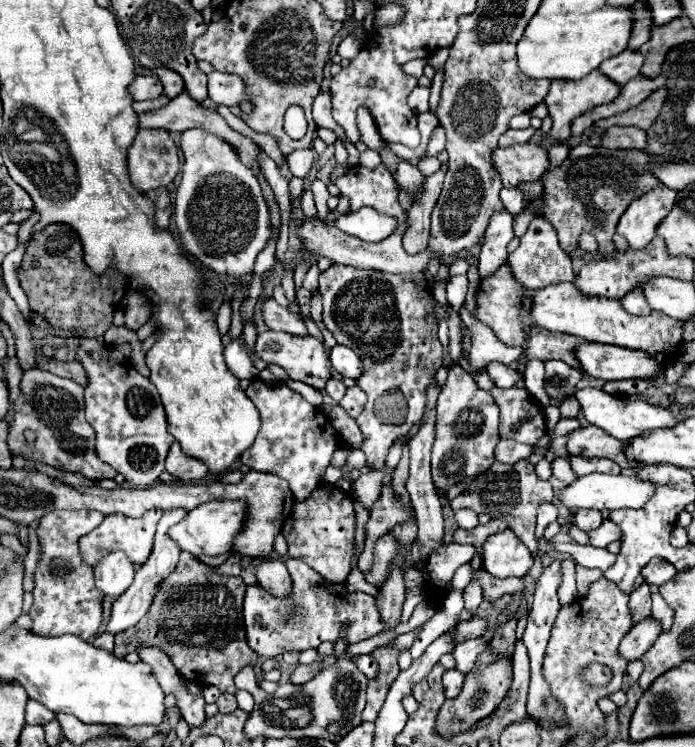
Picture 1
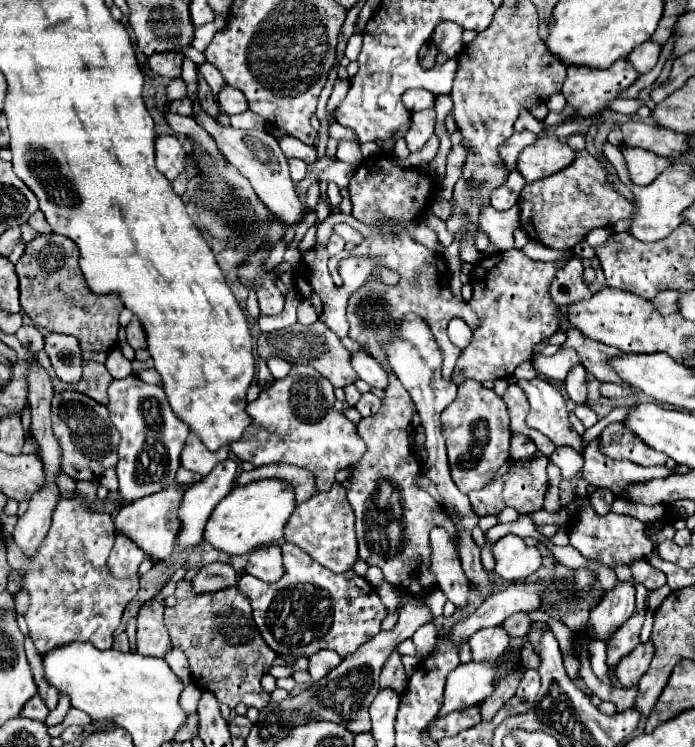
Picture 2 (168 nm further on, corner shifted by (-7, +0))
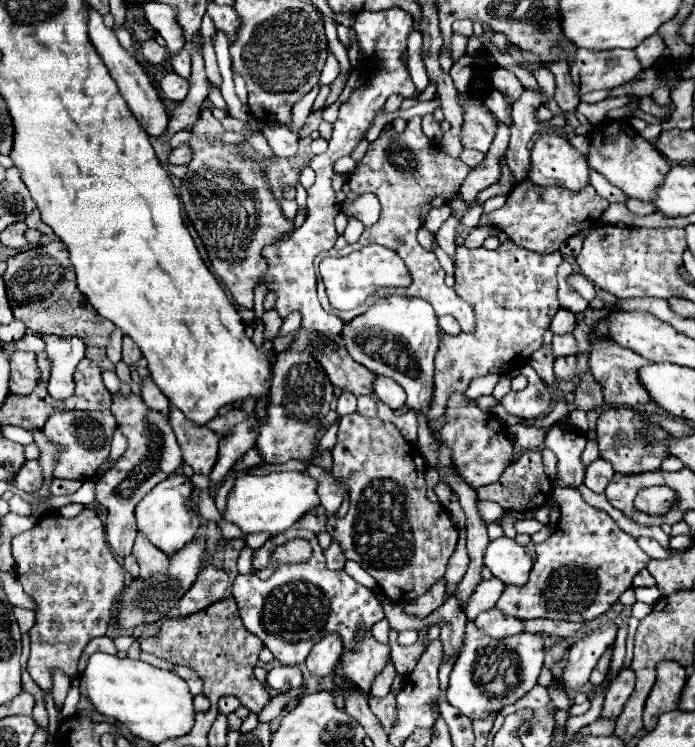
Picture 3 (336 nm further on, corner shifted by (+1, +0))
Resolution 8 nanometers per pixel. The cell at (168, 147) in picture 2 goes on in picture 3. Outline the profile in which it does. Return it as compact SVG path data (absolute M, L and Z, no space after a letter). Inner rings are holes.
M182 144L180 148L174 148L168 156L170 164L188 164L192 160L192 150L190 144Z

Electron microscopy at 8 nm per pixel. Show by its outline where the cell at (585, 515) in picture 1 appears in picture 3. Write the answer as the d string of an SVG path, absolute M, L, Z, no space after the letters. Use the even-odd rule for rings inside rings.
M596 458L594 462L590 462L586 466L586 478L584 478L584 484L592 490L592 492L598 492L602 494L606 484L612 480L614 476L614 470L612 470L612 464L608 464L604 458Z

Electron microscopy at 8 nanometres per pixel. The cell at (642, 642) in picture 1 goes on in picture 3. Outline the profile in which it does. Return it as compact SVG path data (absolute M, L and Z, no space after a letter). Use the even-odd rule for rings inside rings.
M624 668L608 686L606 696L604 696L604 706L600 718L618 718L624 704L628 702L630 694L634 692L634 682L636 674L630 668Z

